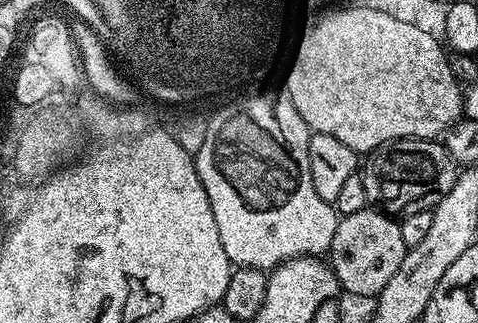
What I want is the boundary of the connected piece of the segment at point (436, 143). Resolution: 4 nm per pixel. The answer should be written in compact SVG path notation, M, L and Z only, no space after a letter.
M415 137L381 145L364 158L360 170L369 205L390 215L404 215L418 207L432 210L451 191L458 172L453 157L440 140Z

